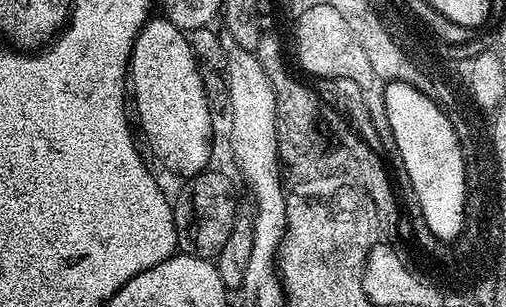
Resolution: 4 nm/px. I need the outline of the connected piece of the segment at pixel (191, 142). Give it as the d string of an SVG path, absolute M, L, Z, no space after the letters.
M163 17L149 18L132 46L130 64L130 95L136 98L134 115L140 118L140 127L144 130L144 139L156 159L168 171L176 175L191 177L199 175L209 166L208 158L212 155L212 114L213 108L204 92L204 77L201 64L192 52L191 38L179 31L170 20Z

